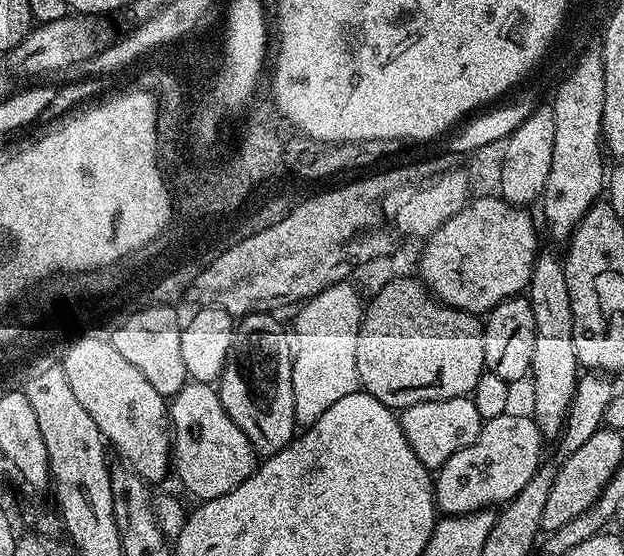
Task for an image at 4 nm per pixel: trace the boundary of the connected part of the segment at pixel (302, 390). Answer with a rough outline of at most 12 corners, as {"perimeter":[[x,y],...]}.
{"perimeter":[[349,281],[296,311],[296,424],[357,391],[363,303]]}

